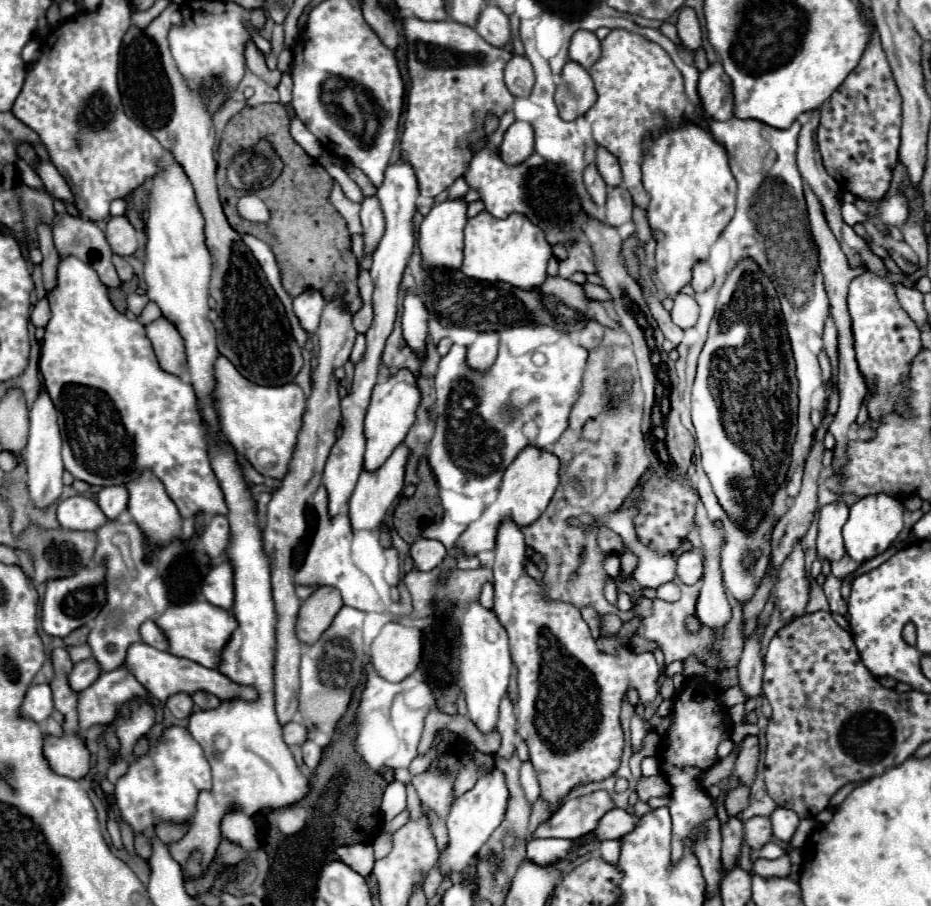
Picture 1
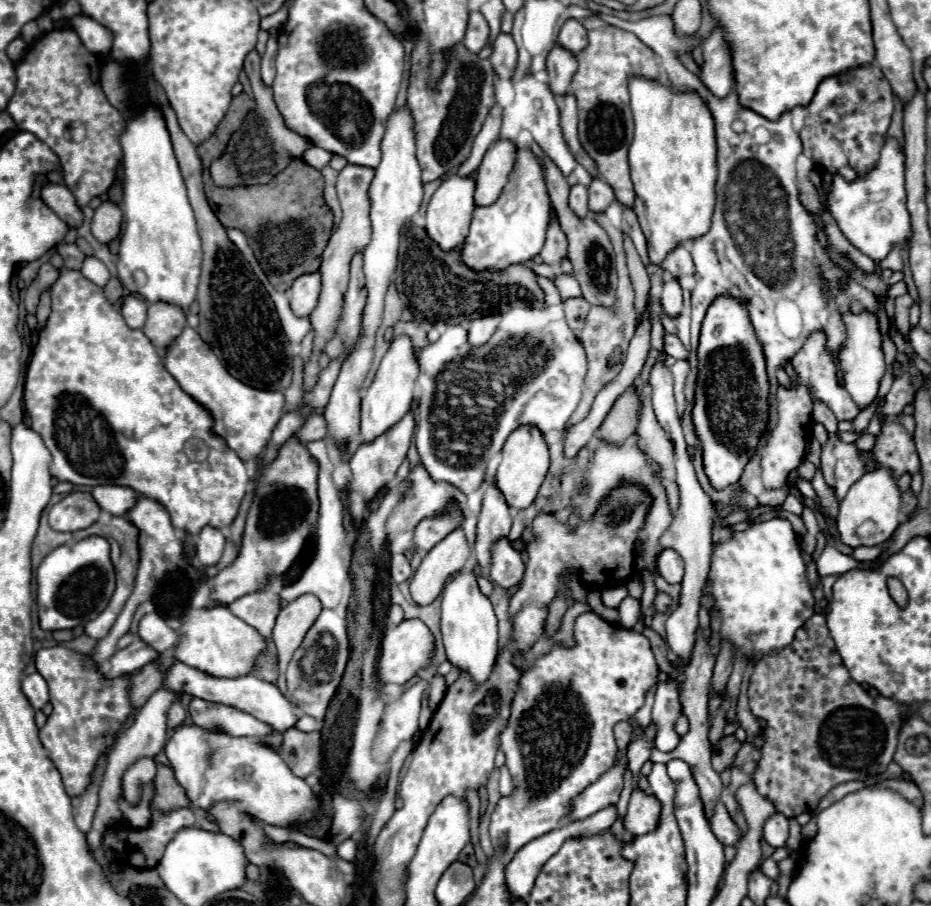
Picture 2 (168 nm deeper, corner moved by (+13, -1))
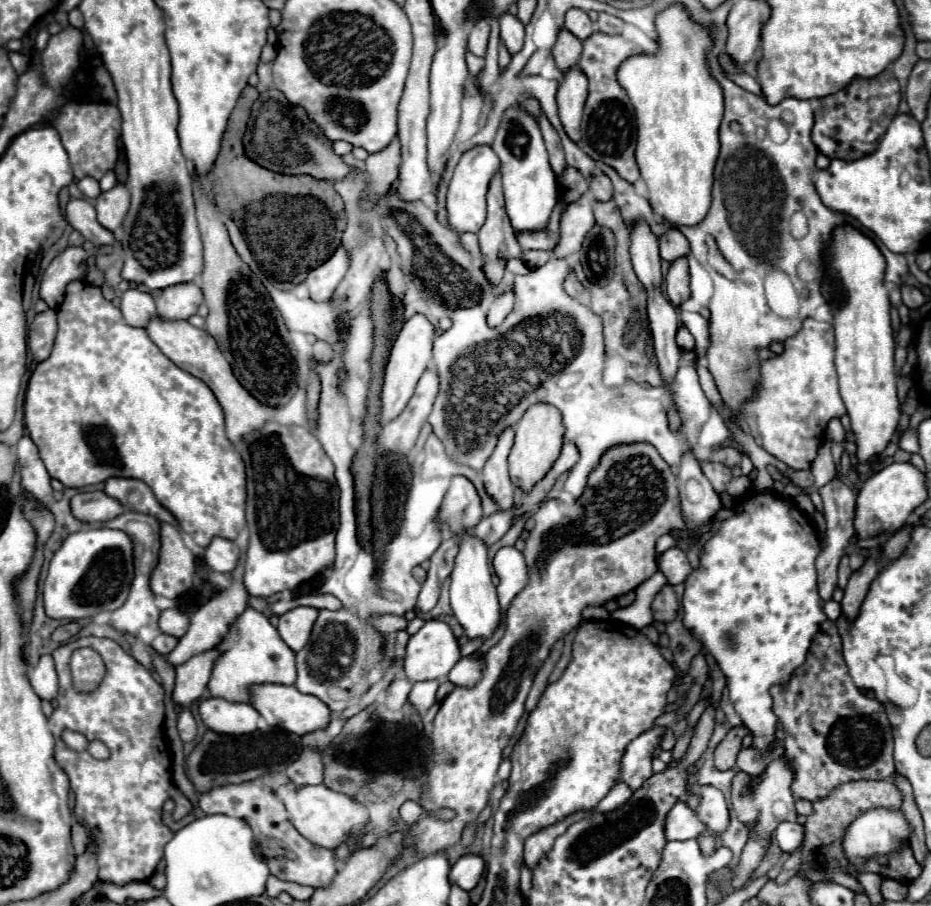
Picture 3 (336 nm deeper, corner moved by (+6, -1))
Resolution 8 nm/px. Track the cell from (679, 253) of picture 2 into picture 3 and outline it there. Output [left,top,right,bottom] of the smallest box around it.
[659,227,689,261]

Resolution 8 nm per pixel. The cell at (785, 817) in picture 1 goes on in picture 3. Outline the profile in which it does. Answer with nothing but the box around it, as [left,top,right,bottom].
[775,821,805,853]

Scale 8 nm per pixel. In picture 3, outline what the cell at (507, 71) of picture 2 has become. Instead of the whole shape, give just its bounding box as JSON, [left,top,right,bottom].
[499,13,525,55]

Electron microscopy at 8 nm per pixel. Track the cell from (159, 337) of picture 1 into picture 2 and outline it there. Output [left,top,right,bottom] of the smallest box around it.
[144,305,186,355]

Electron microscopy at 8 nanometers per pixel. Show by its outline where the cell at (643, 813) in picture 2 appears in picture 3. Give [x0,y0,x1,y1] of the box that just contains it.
[667,801,707,841]

